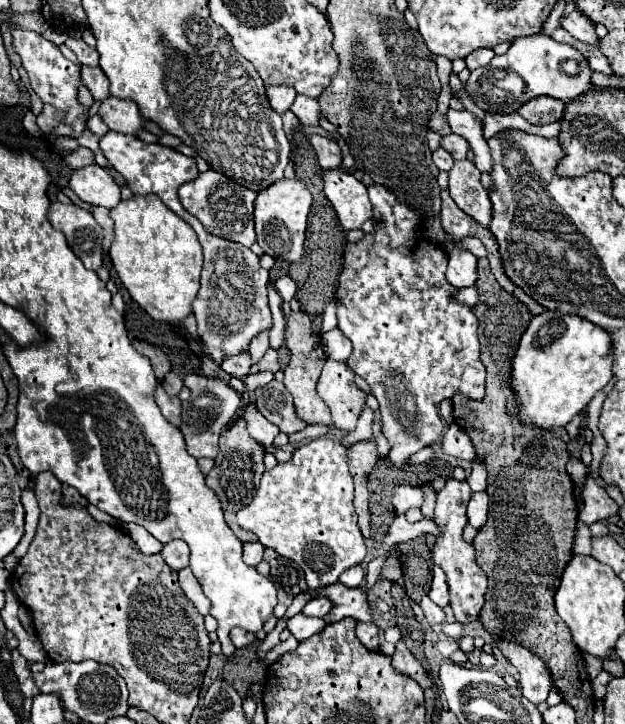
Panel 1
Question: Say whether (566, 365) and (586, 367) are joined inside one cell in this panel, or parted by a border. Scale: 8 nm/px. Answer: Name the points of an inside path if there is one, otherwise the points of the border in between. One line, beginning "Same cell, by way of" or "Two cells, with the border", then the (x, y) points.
Same cell, by way of (576, 366)

